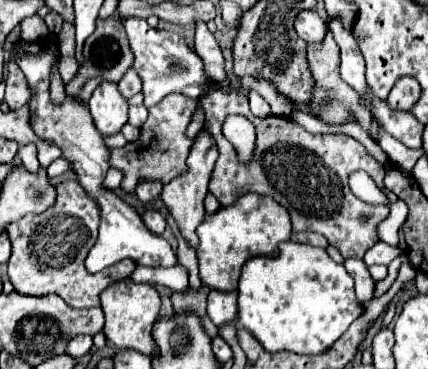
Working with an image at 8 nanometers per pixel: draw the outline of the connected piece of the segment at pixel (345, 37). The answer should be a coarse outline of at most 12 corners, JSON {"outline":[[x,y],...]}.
{"outline":[[339,16],[331,32],[341,48],[341,78],[361,94],[365,66],[351,30]]}

